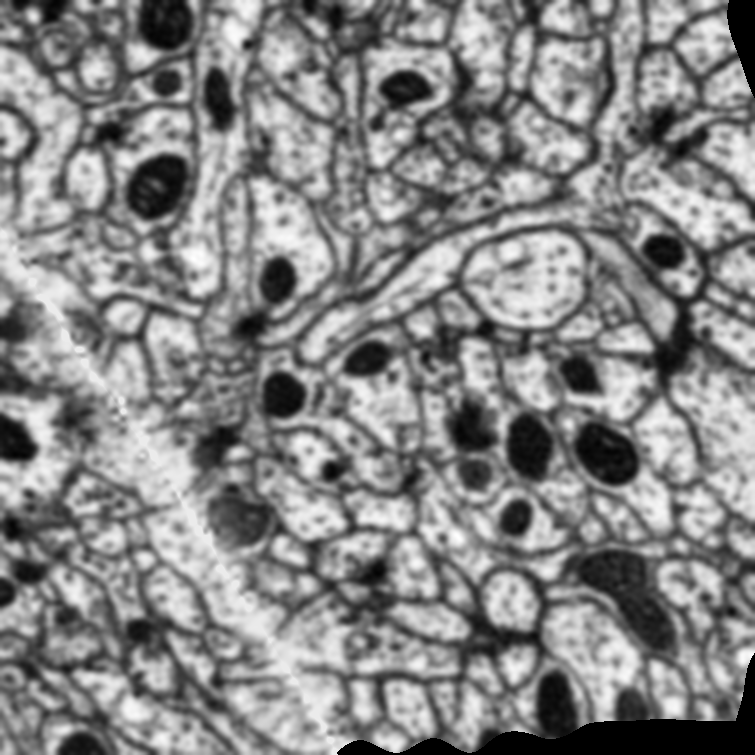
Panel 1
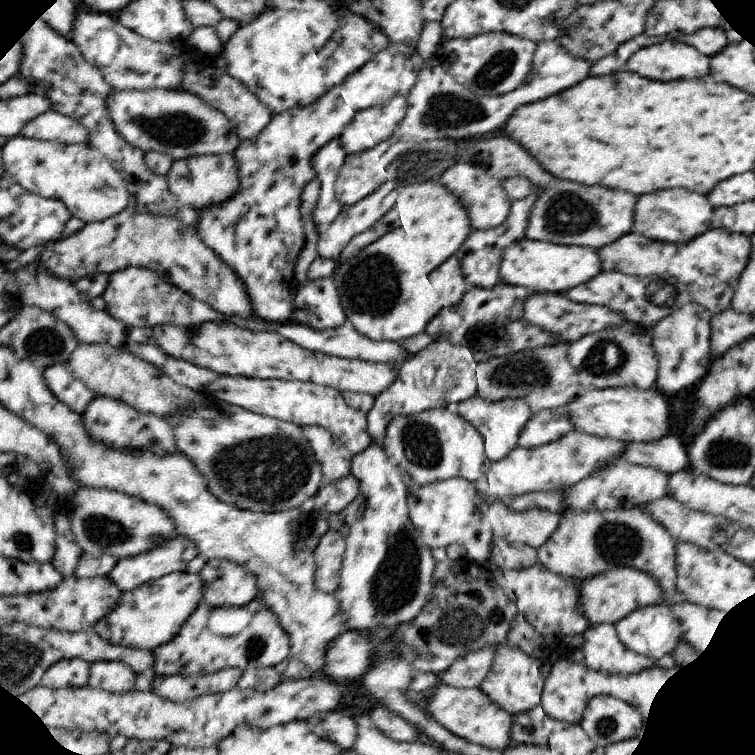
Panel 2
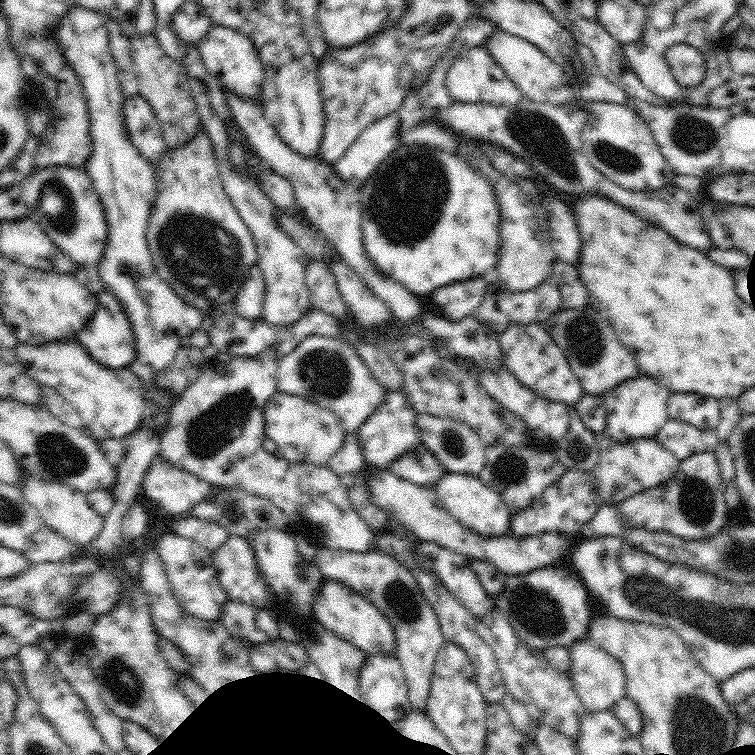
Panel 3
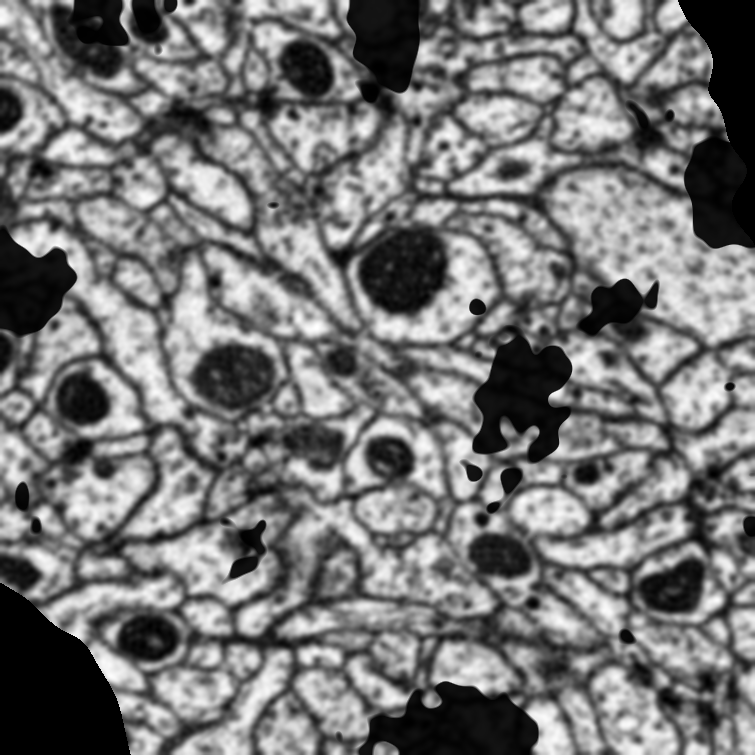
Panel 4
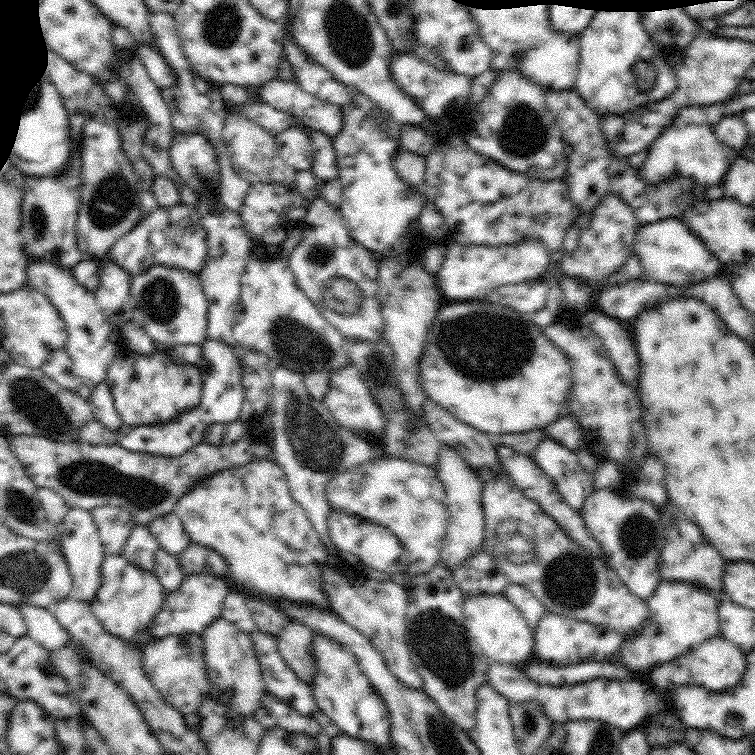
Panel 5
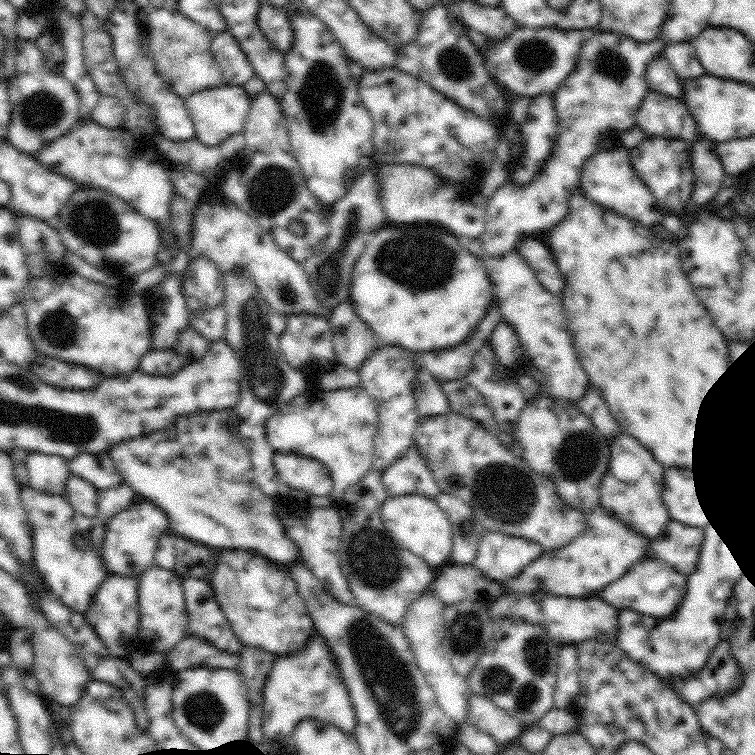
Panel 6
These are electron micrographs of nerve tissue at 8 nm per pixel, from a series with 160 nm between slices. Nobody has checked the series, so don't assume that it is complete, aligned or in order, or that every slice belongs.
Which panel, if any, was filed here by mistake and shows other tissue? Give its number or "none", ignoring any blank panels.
none

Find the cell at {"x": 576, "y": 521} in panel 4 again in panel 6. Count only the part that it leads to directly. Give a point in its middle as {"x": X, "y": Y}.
{"x": 417, "y": 522}

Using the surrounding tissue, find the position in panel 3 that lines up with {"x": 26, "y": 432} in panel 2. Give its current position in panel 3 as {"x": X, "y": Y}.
{"x": 70, "y": 76}

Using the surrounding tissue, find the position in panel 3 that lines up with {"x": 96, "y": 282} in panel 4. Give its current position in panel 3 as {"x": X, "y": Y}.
{"x": 113, "y": 100}

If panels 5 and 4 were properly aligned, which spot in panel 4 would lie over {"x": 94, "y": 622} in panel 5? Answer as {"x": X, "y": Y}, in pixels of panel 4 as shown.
{"x": 195, "y": 730}

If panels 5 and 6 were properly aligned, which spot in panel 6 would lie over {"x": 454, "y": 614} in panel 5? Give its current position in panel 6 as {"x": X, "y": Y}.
{"x": 385, "y": 530}

